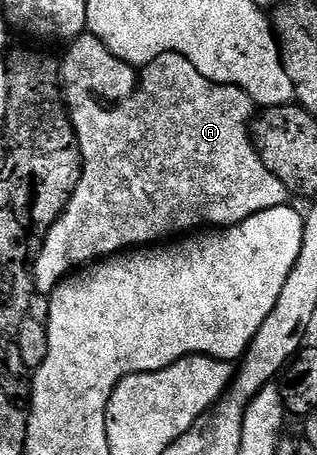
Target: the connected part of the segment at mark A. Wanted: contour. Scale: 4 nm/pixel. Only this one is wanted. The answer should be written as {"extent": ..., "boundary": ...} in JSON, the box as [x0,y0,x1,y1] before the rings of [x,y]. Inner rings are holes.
{"extent":[33,32,292,295],"boundary":[[[84,32],[79,38],[73,39],[69,46],[70,51],[67,52],[66,59],[61,59],[60,62],[62,93],[66,100],[66,111],[70,113],[70,123],[74,126],[78,137],[78,147],[82,153],[82,179],[65,210],[53,219],[54,227],[47,232],[46,243],[43,244],[42,251],[39,254],[37,251],[33,259],[34,288],[39,295],[53,294],[55,288],[64,280],[69,279],[70,275],[79,268],[85,268],[111,256],[117,256],[131,248],[146,248],[151,244],[173,239],[175,236],[186,236],[191,232],[201,231],[203,228],[235,226],[260,212],[287,205],[291,201],[292,196],[286,191],[284,184],[280,184],[280,180],[276,180],[276,176],[272,176],[272,172],[264,168],[264,160],[260,160],[252,137],[252,123],[256,117],[256,107],[254,101],[243,90],[228,84],[216,84],[200,76],[200,72],[196,72],[196,68],[192,68],[192,64],[179,54],[165,54],[152,60],[147,66],[139,68],[129,66],[127,62],[122,62],[116,56],[112,56],[112,52],[108,52],[108,48],[104,48],[102,41],[92,32]]]}

